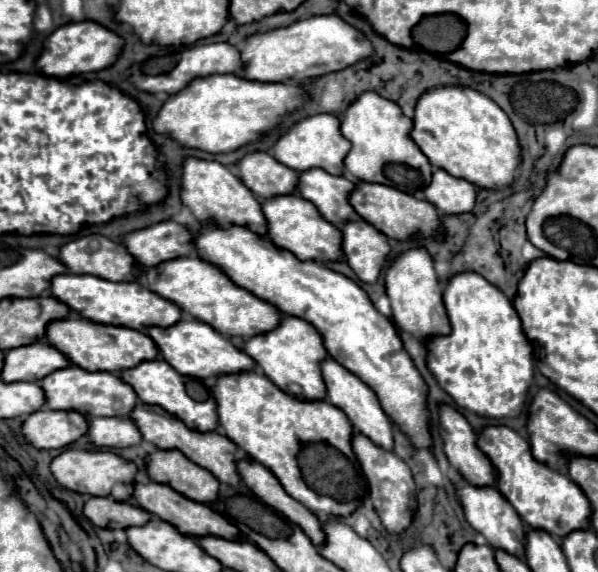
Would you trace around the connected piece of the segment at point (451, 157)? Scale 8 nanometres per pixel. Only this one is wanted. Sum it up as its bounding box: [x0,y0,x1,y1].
[411,86,521,190]

